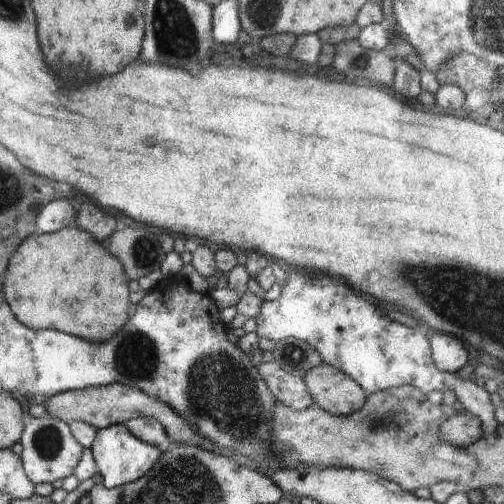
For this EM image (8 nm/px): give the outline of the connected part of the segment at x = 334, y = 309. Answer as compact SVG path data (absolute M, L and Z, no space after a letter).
M287 269L286 284L280 298L264 301L256 323L258 340L278 343L286 338L296 338L306 342L320 354L323 363L340 368L367 396L404 385L414 386L424 395L452 390L464 409L480 420L484 436L495 432L499 425L496 409L485 388L434 366L426 330L422 327L408 328L390 320L383 310L366 302L338 279Z

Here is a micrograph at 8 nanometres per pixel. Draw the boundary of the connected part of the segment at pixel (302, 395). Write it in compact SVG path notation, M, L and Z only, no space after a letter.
M260 361L257 370L264 378L266 386L270 386L270 392L276 402L282 402L296 411L313 406L310 392L303 380L284 372L275 361Z

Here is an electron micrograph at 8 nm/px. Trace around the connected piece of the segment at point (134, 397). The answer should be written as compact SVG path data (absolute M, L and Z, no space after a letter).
M113 383L109 386L89 387L56 394L55 397L46 400L45 406L49 416L58 418L64 423L81 421L96 429L107 429L108 426L125 424L139 417L155 419L164 428L170 442L190 444L190 446L198 446L198 448L202 448L200 444L204 444L202 438L192 430L194 426L190 422L186 422L176 410L172 410L172 406L168 406L168 404L164 404L164 402L148 396L146 392L134 386L128 386L128 384Z

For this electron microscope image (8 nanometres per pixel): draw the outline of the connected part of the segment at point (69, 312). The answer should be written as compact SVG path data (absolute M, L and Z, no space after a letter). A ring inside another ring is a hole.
M62 228L59 232L52 234L42 234L42 236L32 236L28 242L20 246L20 252L16 252L8 266L7 278L3 282L3 294L11 307L12 314L24 326L30 327L31 330L40 330L40 328L54 328L60 332L76 334L80 338L96 340L96 342L106 342L112 338L120 328L126 324L128 318L128 280L122 270L120 260L110 256L88 232L77 228ZM96 284L104 286L106 292L100 296L96 292ZM28 300L46 300L52 304L48 310L28 310Z

